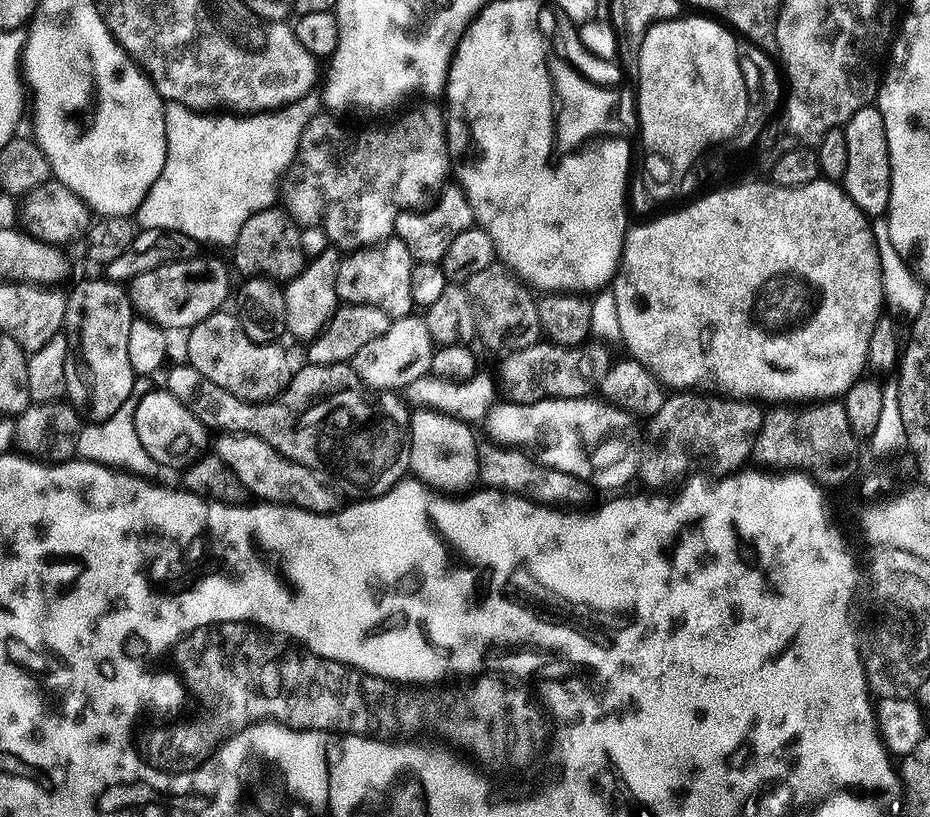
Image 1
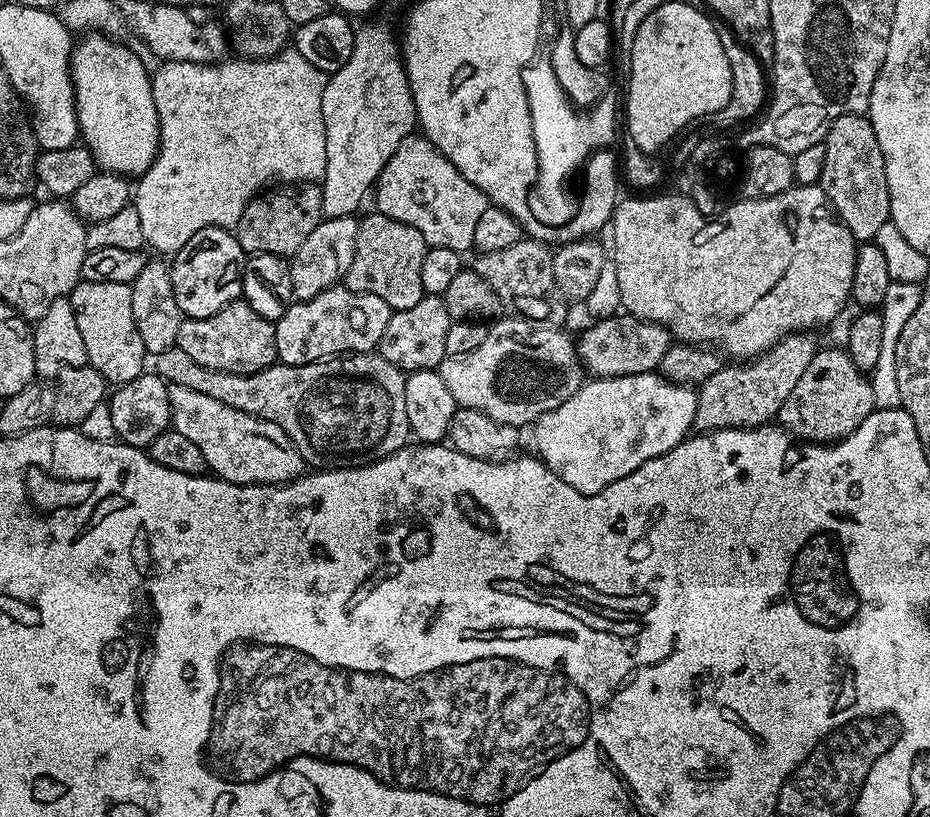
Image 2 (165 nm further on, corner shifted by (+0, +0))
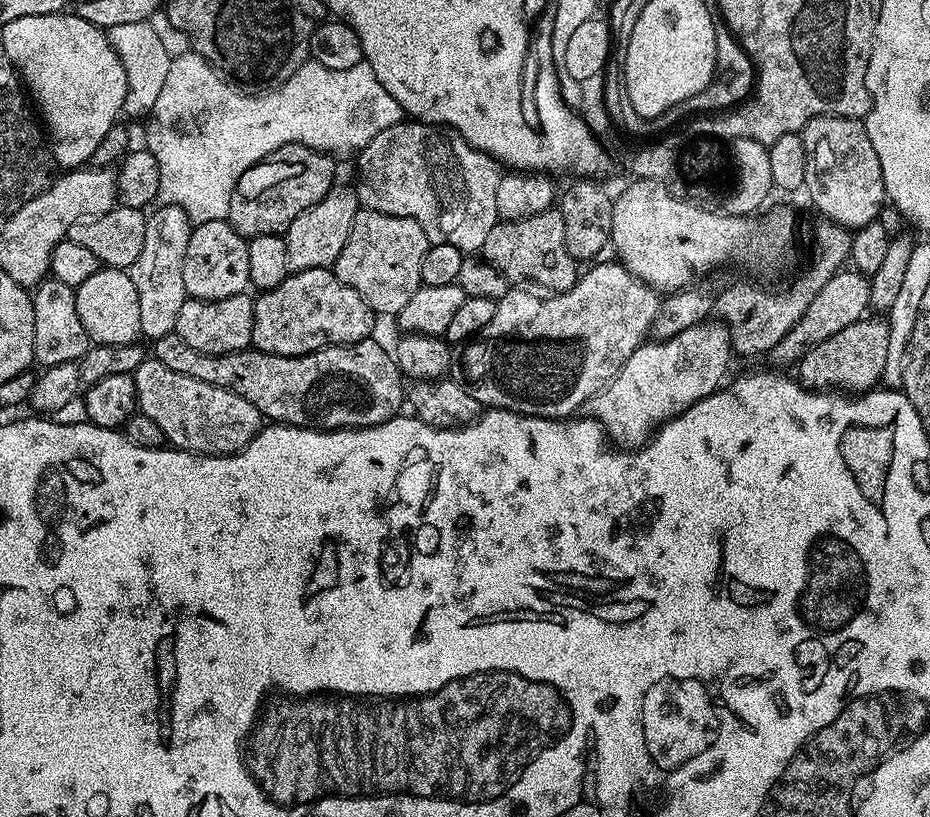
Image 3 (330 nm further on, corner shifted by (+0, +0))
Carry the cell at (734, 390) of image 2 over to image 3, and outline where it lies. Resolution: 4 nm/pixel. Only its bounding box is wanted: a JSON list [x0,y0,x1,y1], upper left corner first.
[770,270,869,365]

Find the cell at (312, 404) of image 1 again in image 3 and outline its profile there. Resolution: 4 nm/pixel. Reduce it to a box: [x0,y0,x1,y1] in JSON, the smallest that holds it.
[154,331,406,428]

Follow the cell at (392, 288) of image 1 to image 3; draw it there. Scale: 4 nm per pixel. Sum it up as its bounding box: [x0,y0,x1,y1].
[334,208,428,318]

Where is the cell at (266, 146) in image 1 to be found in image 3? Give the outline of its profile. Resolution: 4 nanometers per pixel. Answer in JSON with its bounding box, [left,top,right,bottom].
[146,50,406,225]

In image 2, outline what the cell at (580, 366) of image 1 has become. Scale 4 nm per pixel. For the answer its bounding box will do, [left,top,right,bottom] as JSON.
[575,314,674,378]

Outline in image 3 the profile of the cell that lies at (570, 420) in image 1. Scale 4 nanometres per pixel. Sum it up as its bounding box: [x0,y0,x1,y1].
[587,322,734,450]

